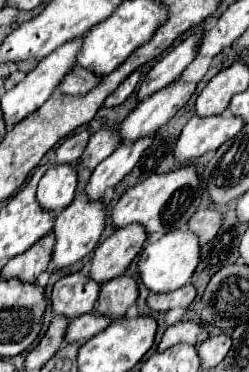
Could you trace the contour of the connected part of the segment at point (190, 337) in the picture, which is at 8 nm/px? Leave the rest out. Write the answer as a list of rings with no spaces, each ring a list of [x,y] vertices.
[[[184,319],[184,321],[178,321],[174,323],[172,327],[166,329],[160,345],[158,345],[158,351],[164,351],[176,343],[190,343],[190,345],[200,345],[202,341],[206,341],[210,337],[210,333],[198,323],[198,321],[192,321],[192,319]]]

